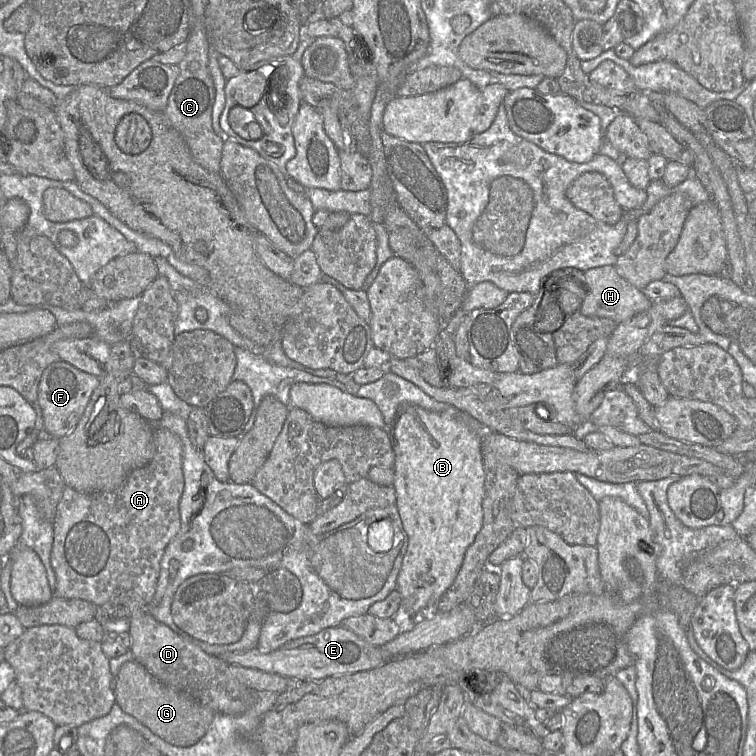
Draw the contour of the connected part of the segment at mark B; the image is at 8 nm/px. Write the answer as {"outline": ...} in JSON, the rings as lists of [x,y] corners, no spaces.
{"outline":[[[403,403],[390,422],[387,425],[388,435],[391,441],[391,446],[395,454],[395,462],[393,466],[394,482],[393,487],[396,491],[396,505],[399,511],[399,515],[402,521],[403,529],[407,534],[408,546],[407,551],[403,557],[402,566],[398,574],[397,590],[400,592],[402,599],[407,598],[404,605],[404,615],[396,614],[396,620],[403,626],[409,626],[419,618],[411,618],[408,612],[418,611],[421,609],[423,615],[429,615],[430,612],[435,611],[435,604],[441,598],[441,596],[448,590],[453,584],[459,569],[462,565],[465,552],[467,548],[473,543],[476,535],[482,527],[483,521],[483,509],[482,501],[484,497],[484,484],[485,484],[485,472],[483,467],[482,453],[481,453],[481,436],[470,430],[466,424],[457,418],[458,413],[439,413],[425,410],[424,408],[412,404]]]}

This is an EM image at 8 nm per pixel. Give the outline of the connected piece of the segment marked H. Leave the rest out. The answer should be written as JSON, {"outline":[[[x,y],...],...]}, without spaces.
{"outline":[[[604,265],[584,271],[586,291],[580,312],[587,317],[610,318],[617,324],[650,308],[652,301],[641,290],[621,277],[615,265]]]}

